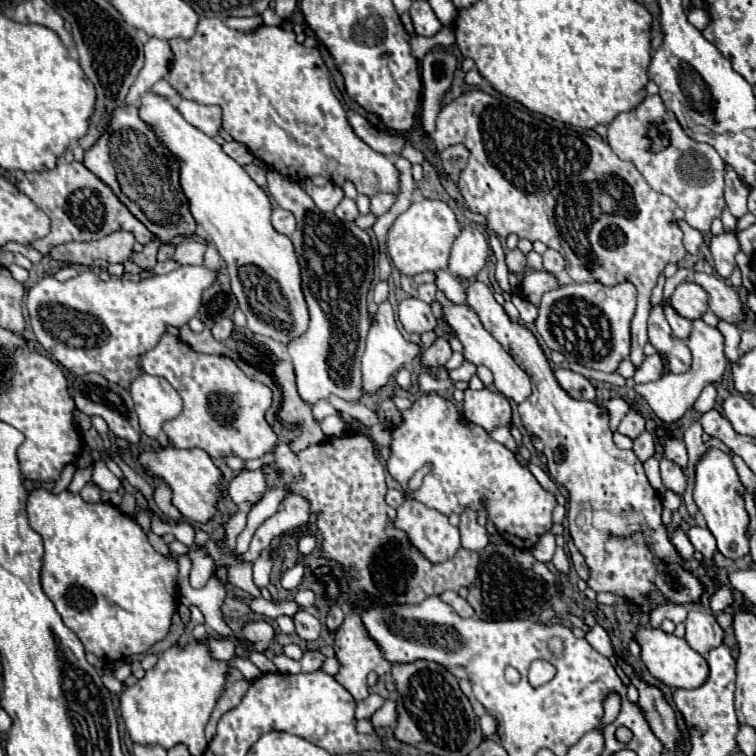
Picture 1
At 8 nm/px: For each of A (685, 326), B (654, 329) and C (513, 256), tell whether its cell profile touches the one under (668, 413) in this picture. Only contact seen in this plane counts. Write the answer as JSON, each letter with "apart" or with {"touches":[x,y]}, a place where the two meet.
{"A":{"touches":[691,330]},"B":{"touches":[690,361]},"C":"apart"}

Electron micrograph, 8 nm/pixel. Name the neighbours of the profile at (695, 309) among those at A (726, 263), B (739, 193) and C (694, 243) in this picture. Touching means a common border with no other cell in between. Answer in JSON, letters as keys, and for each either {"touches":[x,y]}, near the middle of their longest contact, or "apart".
{"A":"apart","B":"apart","C":"apart"}

